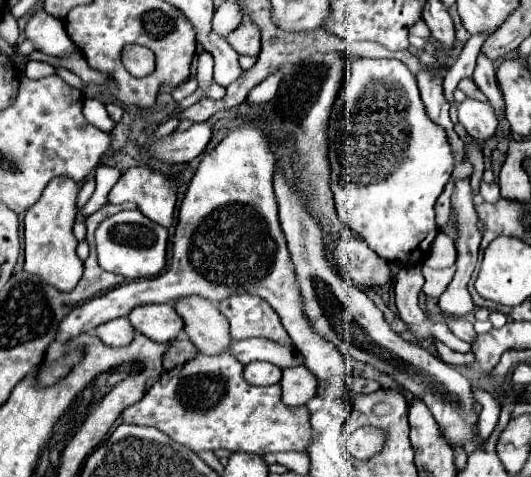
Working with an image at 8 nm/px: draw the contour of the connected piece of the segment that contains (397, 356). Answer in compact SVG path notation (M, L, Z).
M275 173L273 185L279 205L281 229L287 239L291 261L295 265L295 281L303 299L303 311L311 327L325 341L333 343L347 359L355 359L359 363L375 367L377 371L391 377L397 387L409 391L415 399L425 403L427 409L433 413L441 435L453 449L463 449L467 443L471 443L473 447L481 447L485 439L477 437L479 417L473 411L475 397L467 377L443 363L439 357L431 355L427 349L407 343L395 331L391 331L389 323L375 307L375 303L361 289L341 279L341 275L337 275L337 271L331 267L325 257L323 231L319 223L311 217L311 213L307 213L297 191L285 181L281 173Z

